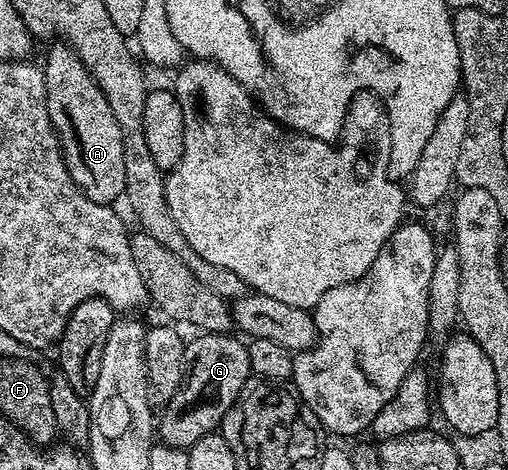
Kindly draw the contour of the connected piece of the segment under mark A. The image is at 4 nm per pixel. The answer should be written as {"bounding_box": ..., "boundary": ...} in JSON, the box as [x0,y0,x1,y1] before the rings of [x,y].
{"bounding_box":[41,42,125,205],"boundary":[[[55,42],[47,52],[47,61],[42,61],[41,67],[45,78],[45,90],[47,91],[47,109],[49,118],[55,127],[55,133],[59,136],[59,148],[63,151],[63,161],[69,170],[71,180],[81,189],[87,197],[98,204],[114,205],[115,199],[125,193],[125,150],[123,149],[123,135],[121,126],[117,126],[117,118],[113,118],[113,109],[101,94],[93,74],[77,58],[77,54],[68,44]]]}

